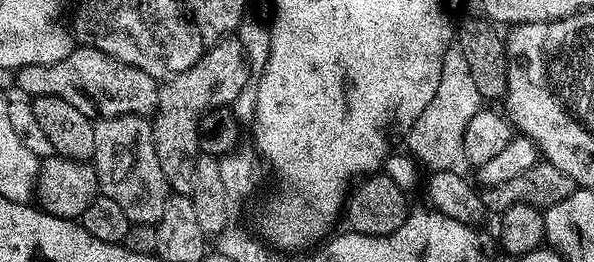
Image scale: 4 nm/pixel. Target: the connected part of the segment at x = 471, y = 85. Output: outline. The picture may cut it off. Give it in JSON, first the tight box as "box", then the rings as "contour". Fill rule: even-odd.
{"box":[405,45,484,175],"contour":[[[452,45],[444,53],[444,65],[440,73],[440,85],[436,85],[436,97],[424,105],[424,113],[416,117],[405,136],[410,151],[431,172],[443,171],[466,175],[471,170],[468,157],[464,153],[464,133],[468,121],[483,106],[484,100],[476,81],[472,81],[472,69],[468,69],[468,60],[457,45]]]}

